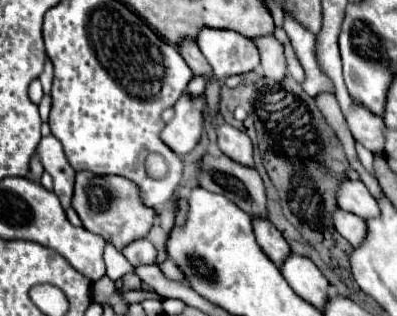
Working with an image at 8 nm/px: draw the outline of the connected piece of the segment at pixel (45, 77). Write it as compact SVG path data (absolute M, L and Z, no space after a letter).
M46 58L46 62L44 62L44 70L40 74L40 82L44 86L44 92L50 94L52 88L52 62L49 58Z

